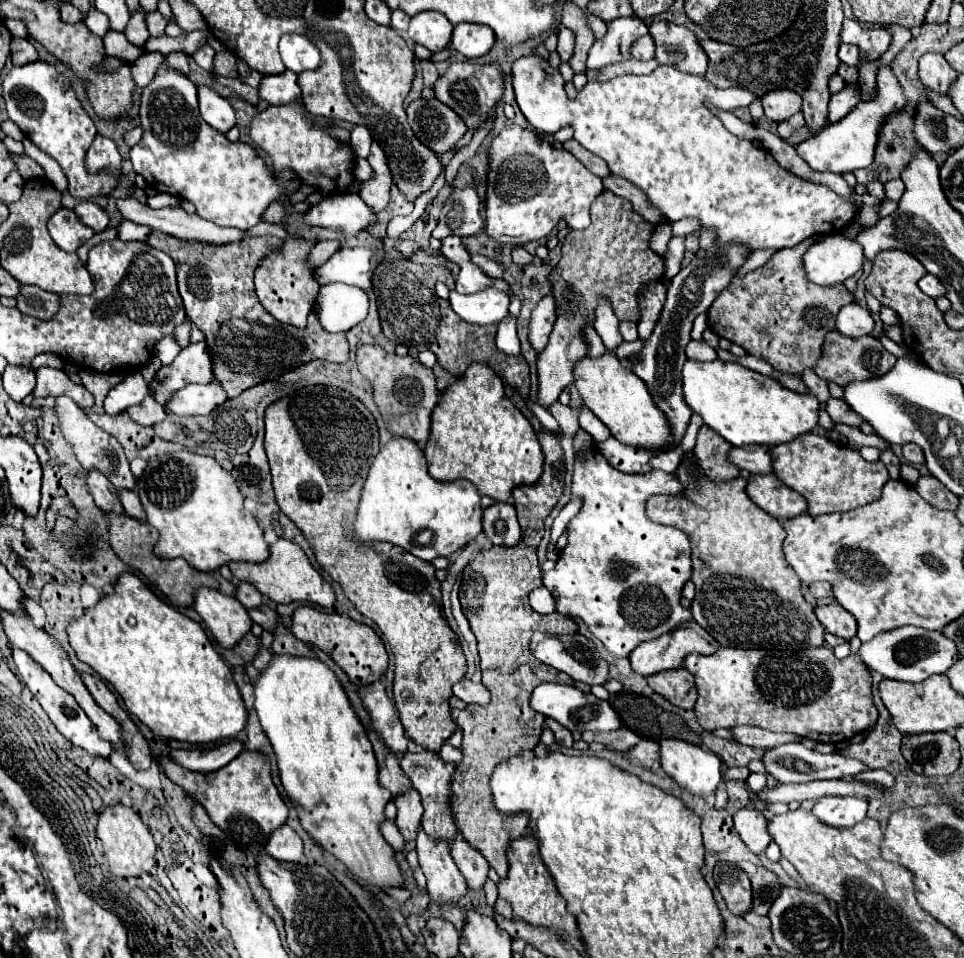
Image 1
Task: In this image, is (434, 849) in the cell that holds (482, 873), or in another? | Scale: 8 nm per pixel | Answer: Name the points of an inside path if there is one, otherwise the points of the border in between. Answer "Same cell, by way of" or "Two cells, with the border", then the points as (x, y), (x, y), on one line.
Two cells, with the border (450, 843), (450, 855), (458, 866), (460, 873), (464, 876), (468, 887)

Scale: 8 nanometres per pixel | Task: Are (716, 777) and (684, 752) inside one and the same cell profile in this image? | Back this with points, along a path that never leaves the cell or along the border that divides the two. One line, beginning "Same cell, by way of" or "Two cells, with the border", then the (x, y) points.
Same cell, by way of (690, 750)

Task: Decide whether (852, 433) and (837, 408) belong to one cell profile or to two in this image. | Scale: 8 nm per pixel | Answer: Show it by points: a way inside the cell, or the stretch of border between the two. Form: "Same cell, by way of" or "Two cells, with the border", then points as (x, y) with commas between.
Two cells, with the border (835, 424), (846, 424), (850, 427), (858, 428)

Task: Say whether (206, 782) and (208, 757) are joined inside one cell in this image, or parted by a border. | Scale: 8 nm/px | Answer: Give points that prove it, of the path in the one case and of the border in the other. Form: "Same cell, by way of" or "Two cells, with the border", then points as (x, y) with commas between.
Two cells, with the border (171, 758), (177, 764), (193, 772), (211, 773), (216, 772), (216, 769), (224, 768), (243, 752), (246, 747)

